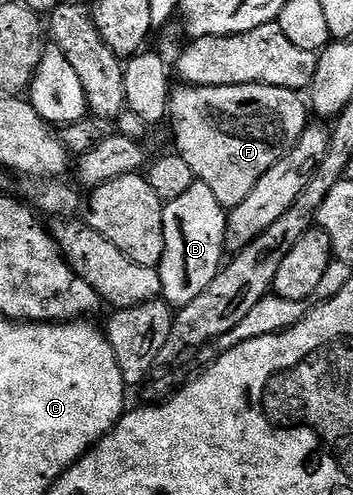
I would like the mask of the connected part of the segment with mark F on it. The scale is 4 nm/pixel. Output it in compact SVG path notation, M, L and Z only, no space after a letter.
M260 83L225 85L224 87L204 87L203 85L179 84L170 95L168 126L174 132L177 156L192 167L195 178L212 190L212 195L222 204L223 209L234 209L244 199L248 191L260 183L262 176L298 142L300 135L308 128L306 113L308 105L297 92L284 87L272 87Z

